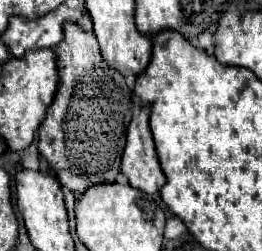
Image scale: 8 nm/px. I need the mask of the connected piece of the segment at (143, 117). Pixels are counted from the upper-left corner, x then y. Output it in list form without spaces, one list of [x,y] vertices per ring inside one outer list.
[[[148,106],[140,108],[140,112],[134,114],[128,126],[128,142],[120,170],[128,178],[132,188],[138,188],[146,194],[156,194],[166,184],[166,176],[160,168],[152,132],[148,128],[148,114]]]

